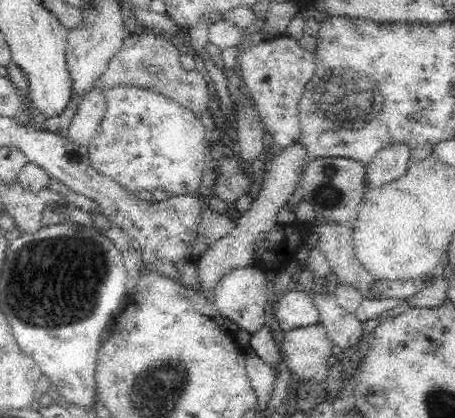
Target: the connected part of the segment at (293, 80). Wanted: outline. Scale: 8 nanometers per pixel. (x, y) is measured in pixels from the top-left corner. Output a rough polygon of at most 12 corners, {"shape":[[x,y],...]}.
{"shape":[[288,36],[236,54],[275,147],[299,142],[313,53]]}

